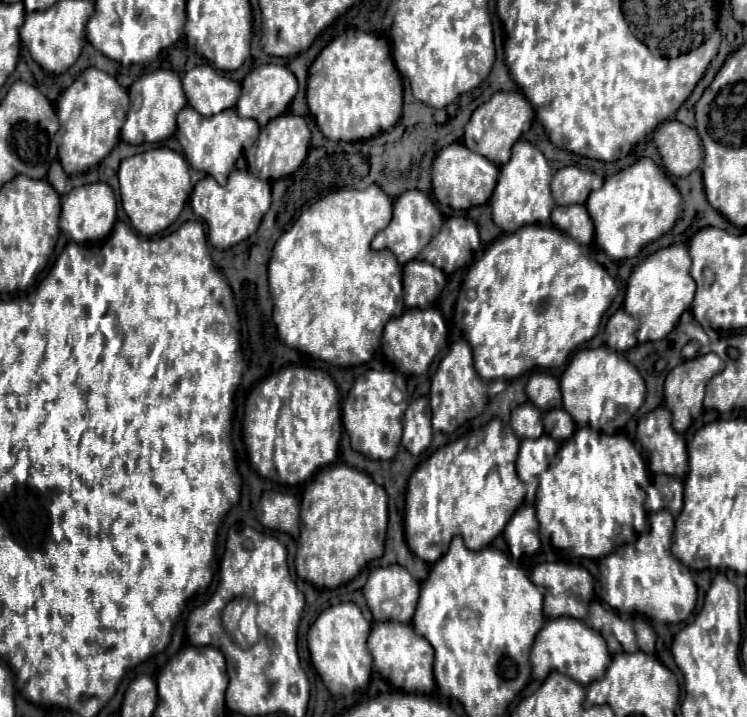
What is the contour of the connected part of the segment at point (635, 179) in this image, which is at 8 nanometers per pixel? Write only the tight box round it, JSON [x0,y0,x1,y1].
[587,159,683,261]

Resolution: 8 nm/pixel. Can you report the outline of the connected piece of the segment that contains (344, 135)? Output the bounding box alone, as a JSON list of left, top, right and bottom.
[307,29,403,141]

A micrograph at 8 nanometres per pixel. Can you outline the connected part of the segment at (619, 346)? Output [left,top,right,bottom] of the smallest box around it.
[605,309,639,353]

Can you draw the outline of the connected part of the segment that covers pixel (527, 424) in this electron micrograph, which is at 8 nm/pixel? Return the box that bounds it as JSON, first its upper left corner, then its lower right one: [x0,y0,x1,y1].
[511,403,543,439]

